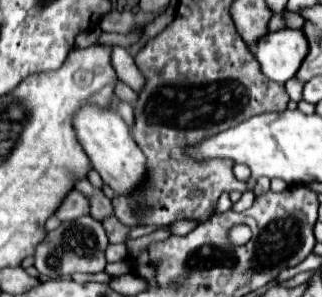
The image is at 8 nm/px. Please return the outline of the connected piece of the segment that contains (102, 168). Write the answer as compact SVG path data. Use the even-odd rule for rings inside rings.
M93 105L81 107L75 115L75 131L83 151L89 155L93 169L101 175L105 185L109 185L117 195L131 195L137 187L143 185L147 173L147 159L141 153L139 145L133 141L129 127L119 117L115 109L99 109Z

